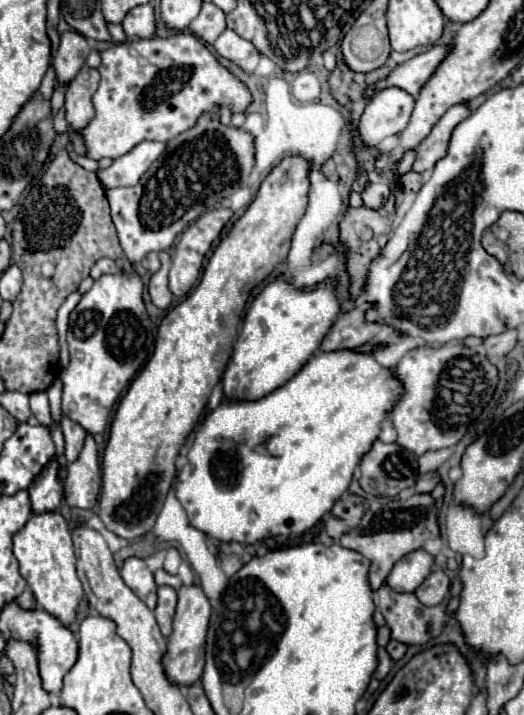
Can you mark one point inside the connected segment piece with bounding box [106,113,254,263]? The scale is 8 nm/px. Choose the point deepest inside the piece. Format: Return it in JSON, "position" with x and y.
{"position":[218,158]}

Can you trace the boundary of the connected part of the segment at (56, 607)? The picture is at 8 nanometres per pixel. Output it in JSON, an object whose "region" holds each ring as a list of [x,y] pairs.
{"region":[[[58,511],[32,515],[24,529],[14,535],[14,555],[20,561],[20,573],[34,593],[38,607],[56,617],[62,625],[74,623],[76,609],[84,597],[84,591],[76,575],[76,555],[64,517]]]}

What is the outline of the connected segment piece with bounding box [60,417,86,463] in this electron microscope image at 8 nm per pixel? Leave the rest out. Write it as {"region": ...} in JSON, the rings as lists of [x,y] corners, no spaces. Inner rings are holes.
{"region":[[[62,417],[60,423],[62,423],[64,439],[66,439],[66,459],[70,463],[74,463],[84,447],[86,433],[84,433],[84,429],[80,429],[80,425],[76,425],[74,421],[68,421],[68,417]]]}

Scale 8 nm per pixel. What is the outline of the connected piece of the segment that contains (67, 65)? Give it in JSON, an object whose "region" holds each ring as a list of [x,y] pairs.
{"region":[[[64,31],[60,35],[58,55],[54,55],[54,69],[58,75],[56,83],[72,81],[72,77],[76,77],[76,73],[84,65],[88,53],[90,53],[90,47],[84,35],[76,31]]]}

